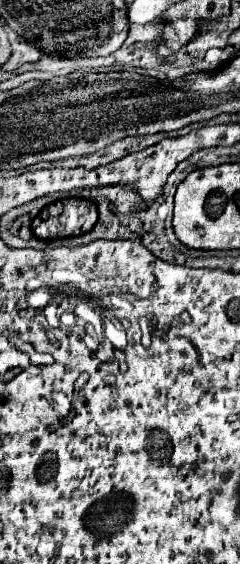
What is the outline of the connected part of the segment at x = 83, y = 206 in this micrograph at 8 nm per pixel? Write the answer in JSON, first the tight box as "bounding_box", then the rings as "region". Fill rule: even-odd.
{"bounding_box":[31,198,97,240],"region":[[[65,198],[43,208],[31,222],[31,230],[41,240],[79,236],[97,222],[97,206],[83,198]]]}

